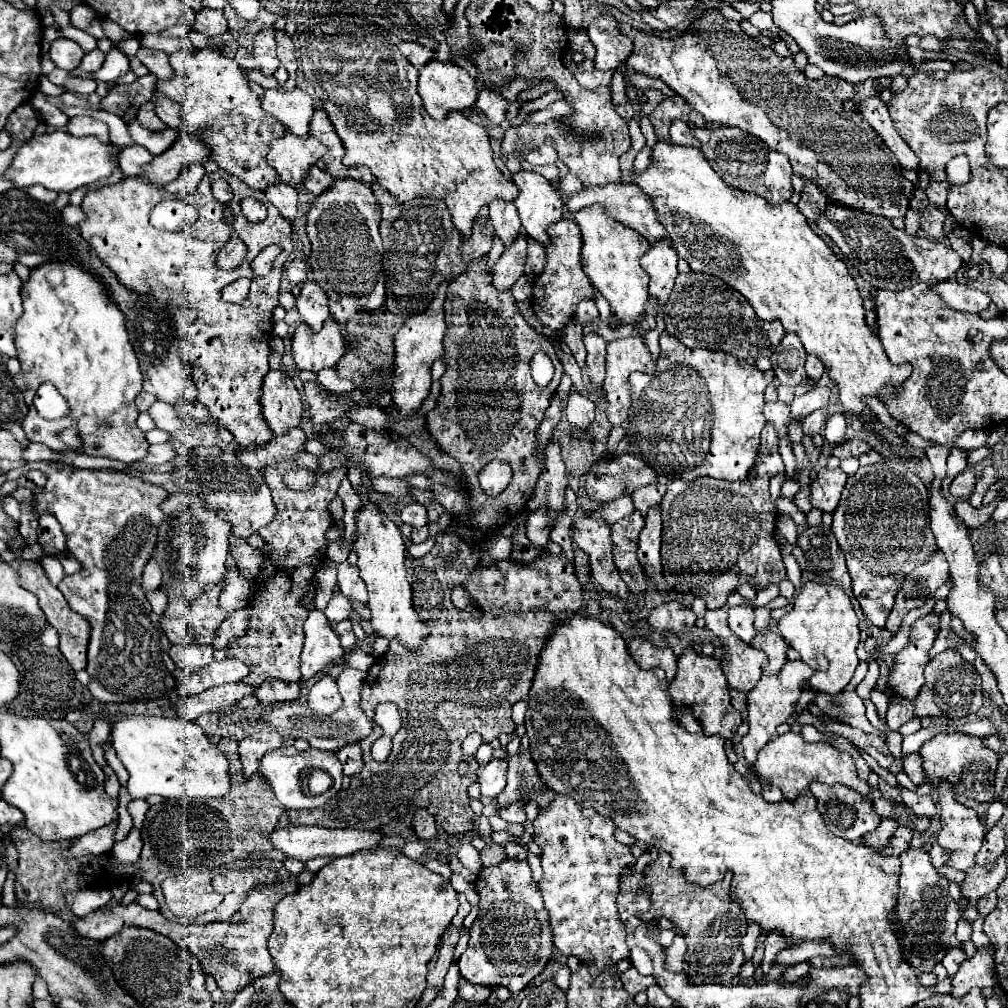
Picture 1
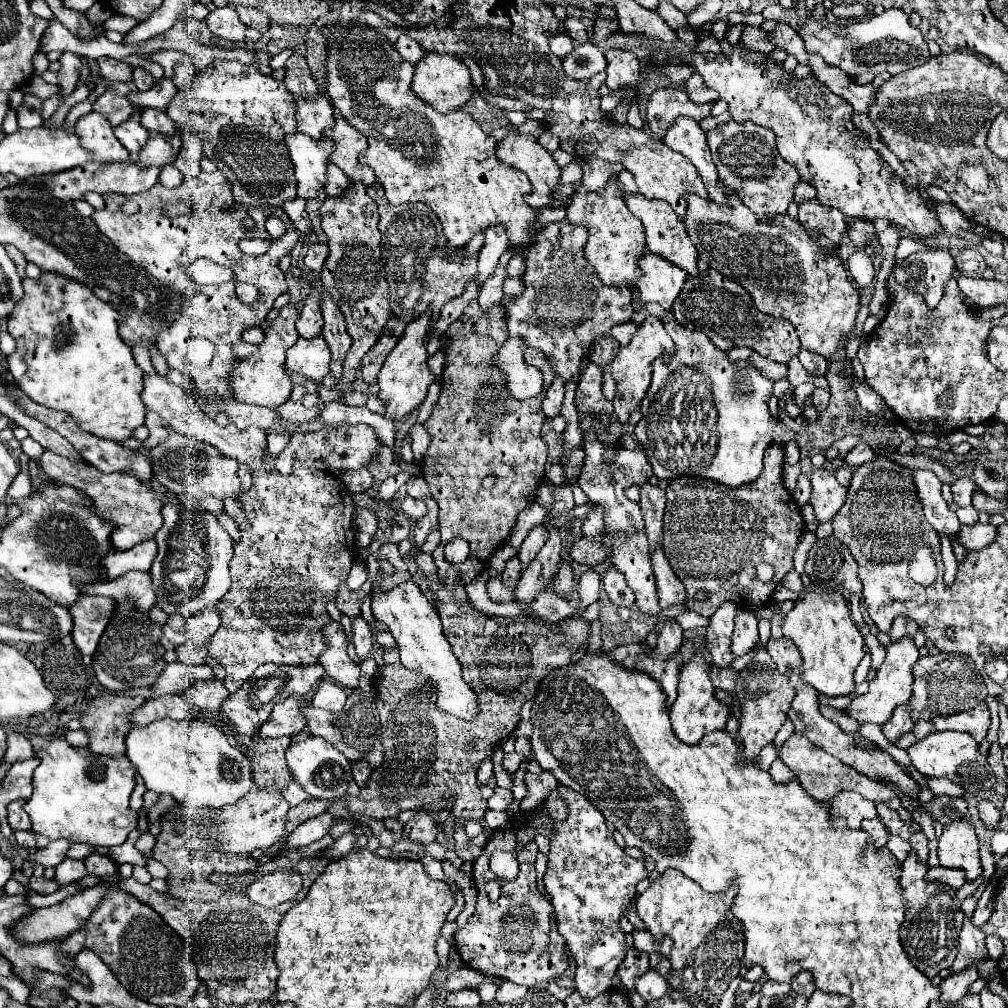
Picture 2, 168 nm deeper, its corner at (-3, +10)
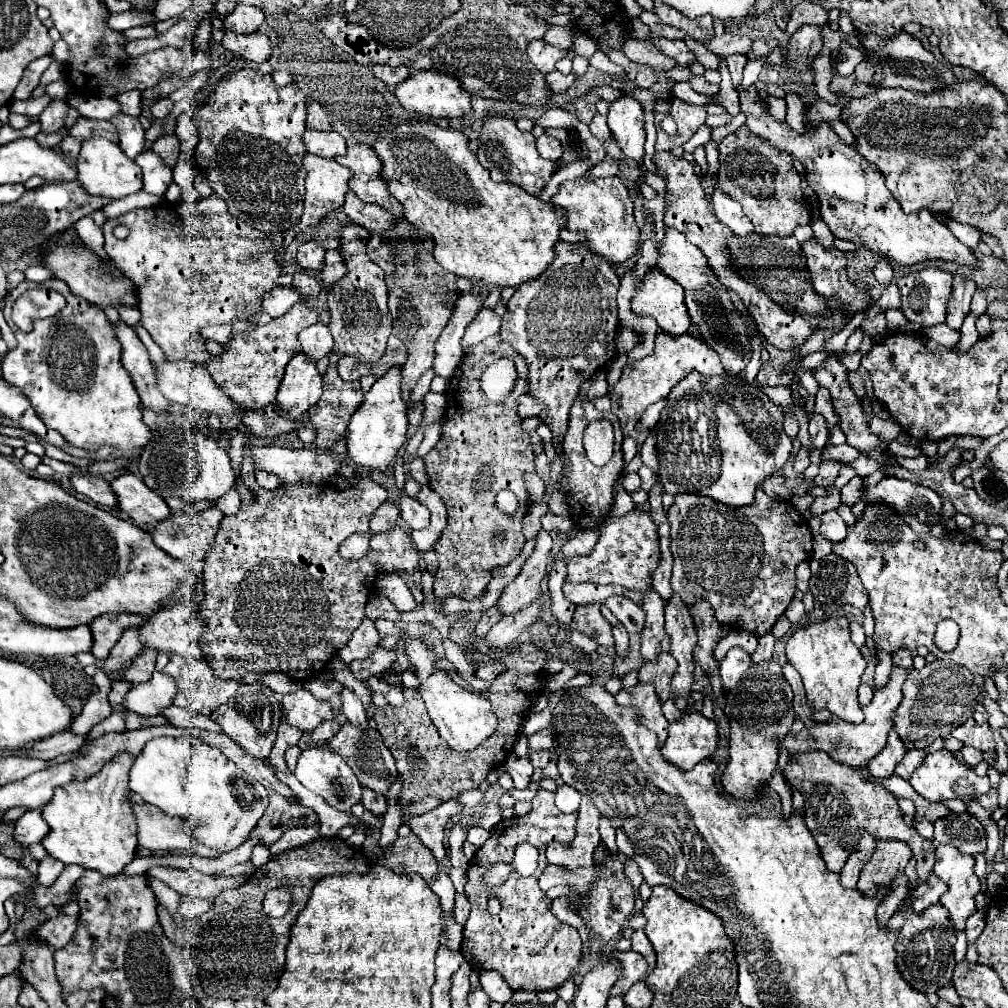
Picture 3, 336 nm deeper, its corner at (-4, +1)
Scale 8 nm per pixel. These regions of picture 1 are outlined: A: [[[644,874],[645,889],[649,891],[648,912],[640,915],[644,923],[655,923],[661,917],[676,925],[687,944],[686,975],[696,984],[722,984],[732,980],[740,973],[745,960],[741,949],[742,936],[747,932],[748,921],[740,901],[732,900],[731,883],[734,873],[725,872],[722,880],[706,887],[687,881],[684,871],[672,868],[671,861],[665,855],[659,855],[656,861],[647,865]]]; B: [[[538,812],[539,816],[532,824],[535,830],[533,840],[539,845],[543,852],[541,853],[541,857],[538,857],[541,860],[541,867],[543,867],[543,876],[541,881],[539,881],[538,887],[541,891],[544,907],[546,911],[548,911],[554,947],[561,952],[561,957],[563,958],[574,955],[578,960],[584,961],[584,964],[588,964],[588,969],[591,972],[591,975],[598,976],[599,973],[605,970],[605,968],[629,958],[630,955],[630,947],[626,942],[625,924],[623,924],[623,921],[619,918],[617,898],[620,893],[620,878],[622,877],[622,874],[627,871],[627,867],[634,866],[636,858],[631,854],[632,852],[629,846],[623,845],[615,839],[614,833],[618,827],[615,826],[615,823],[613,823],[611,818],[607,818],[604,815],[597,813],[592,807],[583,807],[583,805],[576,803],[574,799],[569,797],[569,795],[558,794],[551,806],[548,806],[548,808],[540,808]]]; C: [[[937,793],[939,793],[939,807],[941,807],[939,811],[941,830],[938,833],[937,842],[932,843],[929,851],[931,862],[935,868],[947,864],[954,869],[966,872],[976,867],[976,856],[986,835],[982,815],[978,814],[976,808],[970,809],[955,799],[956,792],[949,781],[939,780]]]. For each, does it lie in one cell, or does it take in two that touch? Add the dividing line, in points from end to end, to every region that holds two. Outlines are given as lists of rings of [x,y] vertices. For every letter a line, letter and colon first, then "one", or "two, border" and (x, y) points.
A: one
B: one
C: two, border (937, 841), (948, 852), (946, 863)

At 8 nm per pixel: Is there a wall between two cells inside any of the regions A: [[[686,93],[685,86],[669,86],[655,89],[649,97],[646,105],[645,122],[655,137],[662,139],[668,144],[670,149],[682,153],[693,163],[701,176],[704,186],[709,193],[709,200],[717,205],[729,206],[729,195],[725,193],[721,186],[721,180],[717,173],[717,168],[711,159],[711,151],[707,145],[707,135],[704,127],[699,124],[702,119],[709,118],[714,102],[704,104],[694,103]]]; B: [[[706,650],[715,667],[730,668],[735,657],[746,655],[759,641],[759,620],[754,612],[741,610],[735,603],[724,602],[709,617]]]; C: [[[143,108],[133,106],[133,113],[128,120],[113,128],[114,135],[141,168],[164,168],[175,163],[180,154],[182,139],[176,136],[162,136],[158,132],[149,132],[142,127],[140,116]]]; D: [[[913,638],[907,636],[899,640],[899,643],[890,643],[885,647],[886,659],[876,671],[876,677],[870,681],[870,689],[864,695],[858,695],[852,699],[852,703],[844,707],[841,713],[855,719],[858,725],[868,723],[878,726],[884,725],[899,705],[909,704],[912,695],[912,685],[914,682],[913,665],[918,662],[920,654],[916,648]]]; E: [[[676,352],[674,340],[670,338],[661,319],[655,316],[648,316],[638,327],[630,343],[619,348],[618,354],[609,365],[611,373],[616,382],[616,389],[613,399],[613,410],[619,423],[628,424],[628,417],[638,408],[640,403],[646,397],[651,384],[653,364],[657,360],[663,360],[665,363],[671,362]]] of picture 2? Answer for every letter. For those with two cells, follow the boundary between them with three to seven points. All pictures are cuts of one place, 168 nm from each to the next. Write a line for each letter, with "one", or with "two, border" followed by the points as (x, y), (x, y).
A: two, border (698, 122), (689, 116), (680, 116), (667, 129), (663, 140)
B: two, border (741, 610), (734, 617), (734, 626), (729, 644), (734, 657)
C: two, border (149, 132), (144, 145), (136, 153), (135, 157)
D: one
E: one

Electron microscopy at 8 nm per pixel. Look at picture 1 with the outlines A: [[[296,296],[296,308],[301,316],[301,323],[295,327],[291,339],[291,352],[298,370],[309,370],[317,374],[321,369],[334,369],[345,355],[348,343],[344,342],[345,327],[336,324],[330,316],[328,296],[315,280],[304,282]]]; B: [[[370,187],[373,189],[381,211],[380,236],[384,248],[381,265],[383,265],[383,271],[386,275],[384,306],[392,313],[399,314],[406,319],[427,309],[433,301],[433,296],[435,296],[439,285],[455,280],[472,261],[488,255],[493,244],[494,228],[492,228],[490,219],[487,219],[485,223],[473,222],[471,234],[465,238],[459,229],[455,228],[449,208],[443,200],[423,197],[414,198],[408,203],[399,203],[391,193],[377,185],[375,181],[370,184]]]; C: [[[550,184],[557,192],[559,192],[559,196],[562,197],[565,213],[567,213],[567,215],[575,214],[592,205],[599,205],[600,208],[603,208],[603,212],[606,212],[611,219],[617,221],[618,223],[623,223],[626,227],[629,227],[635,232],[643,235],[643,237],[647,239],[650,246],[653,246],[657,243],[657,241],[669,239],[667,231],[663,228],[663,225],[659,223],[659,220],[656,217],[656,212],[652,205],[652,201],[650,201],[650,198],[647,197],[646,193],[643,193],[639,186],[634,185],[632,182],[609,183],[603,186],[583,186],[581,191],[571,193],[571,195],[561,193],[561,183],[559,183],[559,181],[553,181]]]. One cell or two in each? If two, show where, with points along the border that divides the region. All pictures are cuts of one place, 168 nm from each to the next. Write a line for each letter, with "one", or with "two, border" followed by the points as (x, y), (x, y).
A: two, border (329, 315), (317, 331), (313, 331), (303, 321), (301, 322)
B: one
C: one

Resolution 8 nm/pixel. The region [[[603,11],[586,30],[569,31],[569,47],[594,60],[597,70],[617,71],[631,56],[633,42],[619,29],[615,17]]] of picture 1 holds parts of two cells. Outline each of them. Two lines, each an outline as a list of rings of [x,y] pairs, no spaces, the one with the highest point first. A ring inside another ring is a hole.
[[[603,11],[586,29],[587,36],[596,48],[594,64],[597,70],[617,71],[631,56],[633,42],[619,29],[615,17]]]
[[[586,30],[569,31],[568,37],[570,49],[582,53],[585,59],[594,60],[596,48],[587,36]]]

